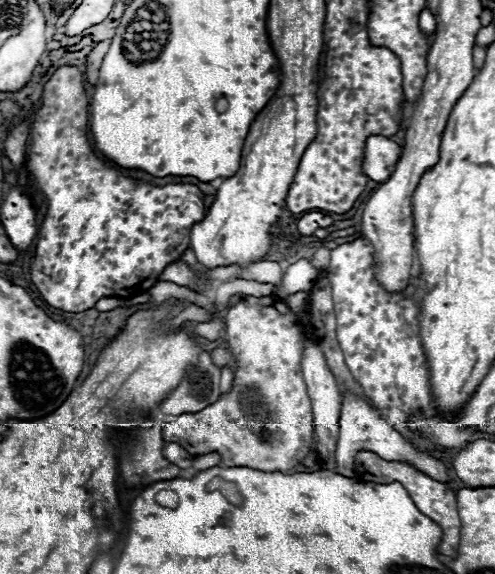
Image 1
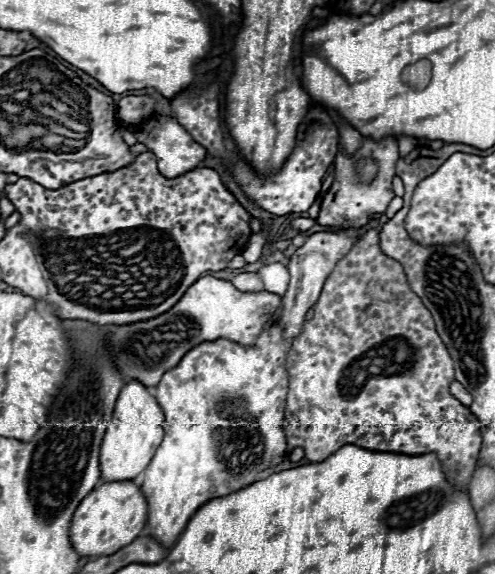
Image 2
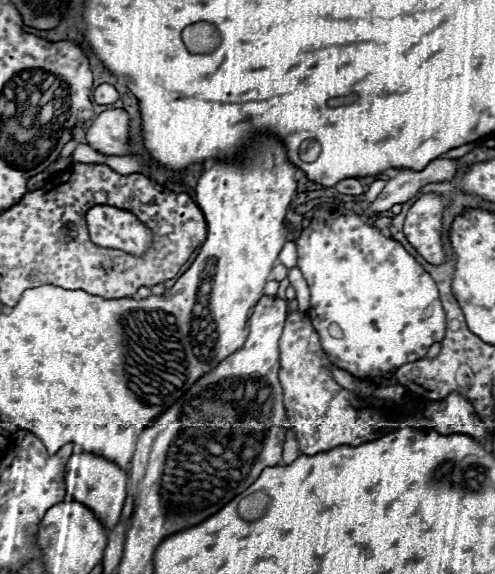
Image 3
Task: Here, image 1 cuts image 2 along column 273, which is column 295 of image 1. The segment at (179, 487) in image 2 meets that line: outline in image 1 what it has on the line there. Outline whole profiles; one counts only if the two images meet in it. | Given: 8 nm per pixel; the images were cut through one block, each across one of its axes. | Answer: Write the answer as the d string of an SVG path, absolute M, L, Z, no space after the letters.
M245 296L228 310L226 314L226 334L224 342L228 344L230 354L236 360L232 388L226 394L196 414L180 414L172 422L164 424L164 440L180 444L188 454L202 456L208 452L218 452L224 466L248 466L262 472L288 472L298 466L310 452L310 398L302 378L301 360L304 345L302 328L290 311L280 313L275 305L288 306L273 297L256 298Z

